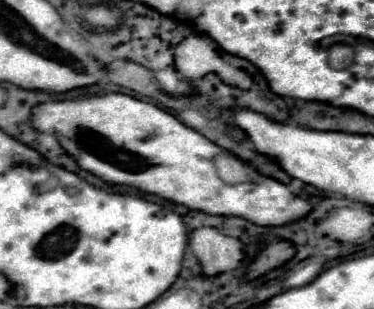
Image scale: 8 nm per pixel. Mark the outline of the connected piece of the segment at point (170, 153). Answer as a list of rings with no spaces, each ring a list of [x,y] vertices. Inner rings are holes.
[[[122,93],[36,105],[32,111],[32,127],[42,133],[52,133],[82,169],[98,175],[106,183],[132,185],[144,193],[154,193],[208,215],[232,215],[256,225],[280,227],[304,219],[312,211],[308,199],[292,193],[288,185],[270,177],[260,177],[260,183],[224,183],[212,161],[226,153],[224,149],[156,105]]]

